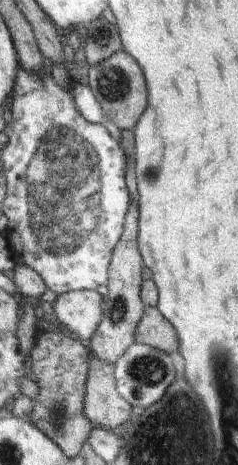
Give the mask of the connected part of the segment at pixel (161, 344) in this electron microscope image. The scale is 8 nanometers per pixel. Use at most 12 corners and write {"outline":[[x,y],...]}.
{"outline":[[144,307],[134,340],[166,354],[178,346],[156,307]]}

